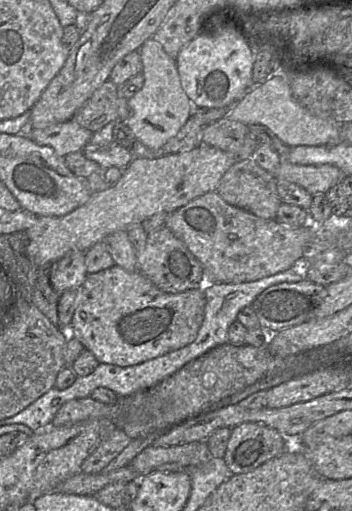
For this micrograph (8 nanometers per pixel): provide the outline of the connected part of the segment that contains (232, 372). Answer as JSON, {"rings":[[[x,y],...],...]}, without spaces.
{"rings":[[[220,345],[184,365],[176,373],[155,386],[119,398],[113,405],[106,405],[91,397],[66,402],[52,420],[51,426],[70,426],[87,420],[100,422],[100,443],[84,460],[81,472],[96,474],[114,471],[130,465],[132,460],[164,431],[207,411],[233,392],[240,392],[261,378],[284,370],[300,357],[273,356],[267,346]]]}

